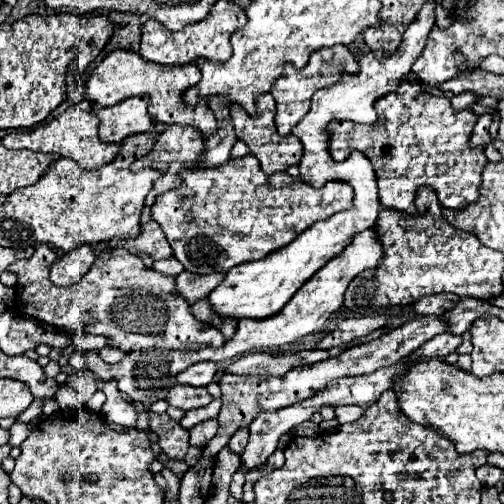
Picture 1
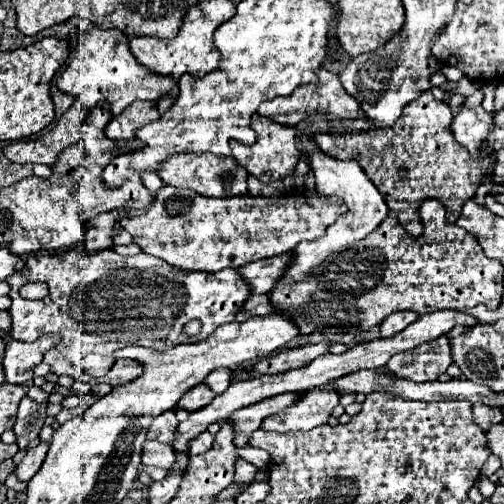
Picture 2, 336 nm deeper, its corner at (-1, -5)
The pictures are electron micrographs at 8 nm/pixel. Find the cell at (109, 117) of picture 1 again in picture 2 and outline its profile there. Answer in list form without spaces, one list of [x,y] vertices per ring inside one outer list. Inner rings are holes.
[[[133,103],[119,117],[113,117],[105,129],[105,135],[113,141],[129,141],[135,137],[135,131],[145,123],[159,119],[157,103]]]

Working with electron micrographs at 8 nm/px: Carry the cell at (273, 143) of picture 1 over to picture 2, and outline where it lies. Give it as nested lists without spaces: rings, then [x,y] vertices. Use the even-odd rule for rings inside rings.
[[[285,127],[285,141],[283,143],[255,143],[255,145],[243,145],[231,141],[233,157],[235,161],[245,167],[245,171],[263,183],[279,181],[283,177],[293,175],[295,165],[301,157],[295,141],[297,131],[291,127]]]

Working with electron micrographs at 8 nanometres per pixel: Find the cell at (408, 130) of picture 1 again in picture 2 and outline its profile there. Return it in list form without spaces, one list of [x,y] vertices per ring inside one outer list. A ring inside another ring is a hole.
[[[429,91],[411,101],[391,127],[347,135],[317,133],[313,139],[323,153],[333,155],[335,159],[341,159],[341,151],[347,153],[345,157],[355,159],[371,177],[389,211],[397,215],[405,231],[411,237],[419,237],[423,233],[423,223],[417,209],[425,199],[441,201],[447,209],[447,221],[455,223],[461,215],[463,203],[475,195],[475,189],[487,173],[485,167],[475,167],[469,151],[455,141],[451,121],[451,109],[443,101],[437,101]]]

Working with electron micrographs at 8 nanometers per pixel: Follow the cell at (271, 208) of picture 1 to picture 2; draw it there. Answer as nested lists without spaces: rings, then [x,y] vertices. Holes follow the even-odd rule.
[[[171,185],[159,189],[155,201],[147,211],[121,217],[119,225],[131,233],[133,243],[141,247],[147,255],[155,255],[167,261],[173,267],[189,271],[221,271],[225,267],[243,267],[251,261],[283,255],[291,251],[301,241],[313,241],[325,235],[325,229],[333,224],[337,217],[347,212],[345,204],[336,204],[321,195],[303,197],[303,195],[283,195],[283,197],[225,197],[211,199],[201,197],[193,191],[183,191]]]

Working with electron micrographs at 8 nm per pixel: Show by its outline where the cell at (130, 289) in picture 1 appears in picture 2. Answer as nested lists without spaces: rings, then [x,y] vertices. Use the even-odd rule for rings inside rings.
[[[103,249],[83,255],[83,271],[81,277],[77,277],[75,273],[69,273],[75,263],[71,257],[73,251],[63,255],[29,255],[25,267],[5,279],[11,285],[11,337],[17,341],[31,341],[33,337],[35,341],[45,333],[59,333],[61,343],[47,351],[43,361],[55,375],[69,375],[89,385],[125,385],[141,375],[143,365],[135,359],[117,359],[105,377],[95,379],[79,367],[83,355],[111,355],[129,343],[149,347],[155,353],[165,353],[175,345],[201,341],[209,337],[219,325],[235,321],[237,309],[241,309],[241,305],[251,295],[249,285],[245,285],[245,279],[237,273],[237,269],[223,269],[217,273],[185,271],[147,253],[123,257],[113,249]],[[35,281],[47,283],[49,295],[41,301],[27,301],[19,297],[19,287]],[[191,319],[199,319],[203,325],[197,335],[187,335],[183,329]]]

